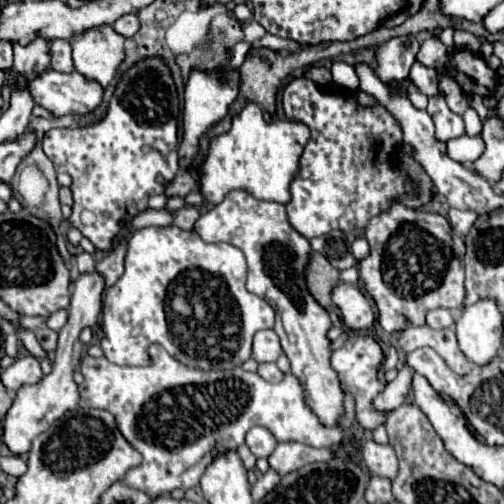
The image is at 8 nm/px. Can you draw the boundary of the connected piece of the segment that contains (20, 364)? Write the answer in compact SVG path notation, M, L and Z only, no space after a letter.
M32 355L16 359L8 369L2 371L2 383L8 393L16 393L22 385L34 385L44 377L40 361Z

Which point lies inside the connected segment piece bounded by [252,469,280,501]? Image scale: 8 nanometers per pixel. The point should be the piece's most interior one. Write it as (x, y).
(267, 482)

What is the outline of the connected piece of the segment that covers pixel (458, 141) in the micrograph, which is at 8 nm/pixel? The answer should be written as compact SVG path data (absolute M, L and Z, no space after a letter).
M462 135L462 137L456 137L456 139L450 139L446 141L446 153L450 159L470 167L484 151L484 141L478 137L468 137L468 135Z

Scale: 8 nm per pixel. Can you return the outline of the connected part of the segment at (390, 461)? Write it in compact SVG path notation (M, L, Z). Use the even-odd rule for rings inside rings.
M370 439L362 447L362 457L364 457L364 463L372 475L386 477L390 481L396 477L398 459L396 459L396 453L390 445L378 445Z

